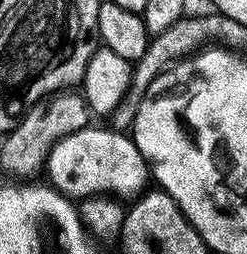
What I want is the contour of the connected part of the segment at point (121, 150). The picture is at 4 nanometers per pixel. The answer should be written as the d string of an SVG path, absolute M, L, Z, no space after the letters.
M84 128L59 139L45 163L51 173L50 185L72 200L84 200L99 195L114 196L119 200L135 200L147 189L149 163L141 156L134 141L115 130Z

